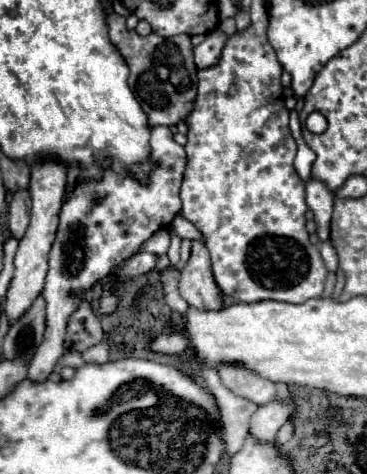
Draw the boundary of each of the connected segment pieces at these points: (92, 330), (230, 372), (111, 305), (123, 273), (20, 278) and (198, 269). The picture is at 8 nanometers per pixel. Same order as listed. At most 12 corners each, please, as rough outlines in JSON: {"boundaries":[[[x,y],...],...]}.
{"boundaries":[[[89,301],[67,321],[65,349],[83,353],[103,339]],[[217,365],[225,387],[257,405],[277,399],[275,383],[243,365]],[[111,287],[101,295],[101,313],[109,315],[117,307]],[[153,253],[133,255],[117,279],[135,279],[157,263]],[[31,167],[31,223],[3,311],[19,321],[43,293],[67,167]],[[193,241],[181,297],[199,311],[223,307],[209,251]]]}

